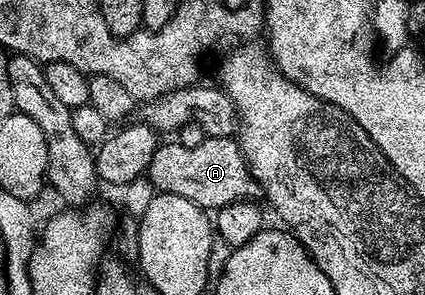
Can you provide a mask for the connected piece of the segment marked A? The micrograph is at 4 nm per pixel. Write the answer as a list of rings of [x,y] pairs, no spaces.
[[[202,137],[195,148],[187,148],[184,141],[158,145],[147,171],[147,179],[154,191],[171,196],[183,196],[200,210],[216,212],[233,202],[253,200],[259,187],[249,170],[240,145],[233,138]]]

